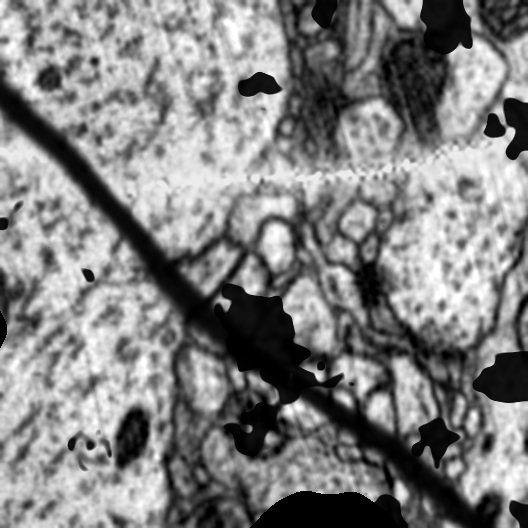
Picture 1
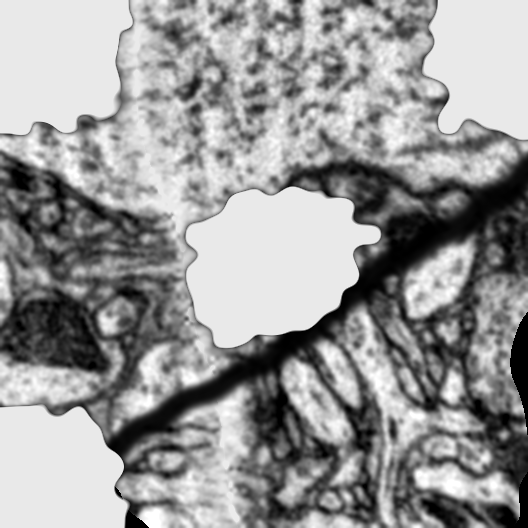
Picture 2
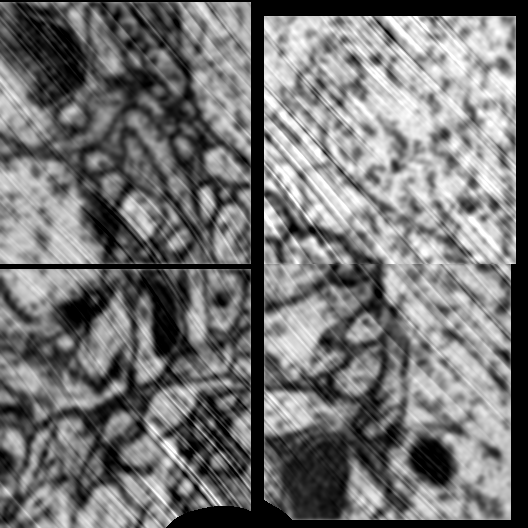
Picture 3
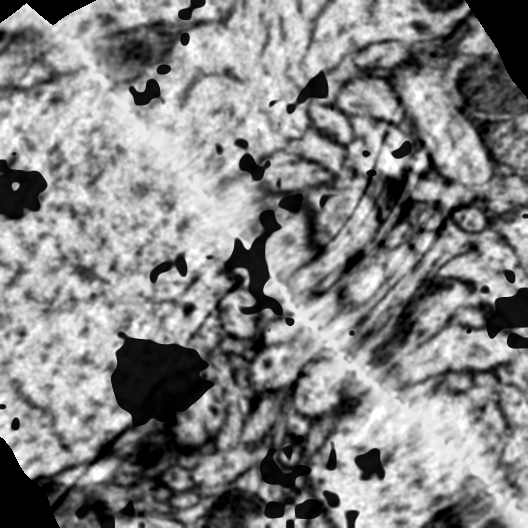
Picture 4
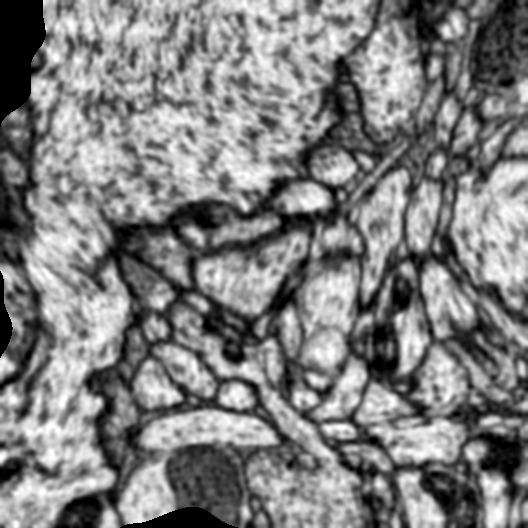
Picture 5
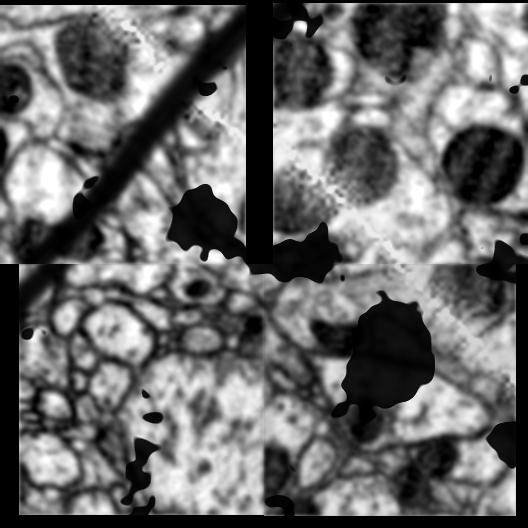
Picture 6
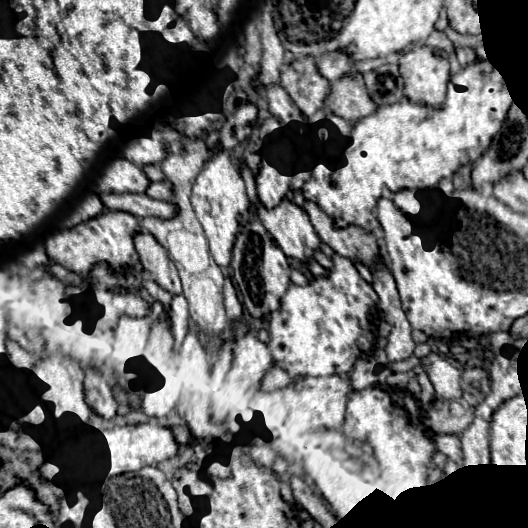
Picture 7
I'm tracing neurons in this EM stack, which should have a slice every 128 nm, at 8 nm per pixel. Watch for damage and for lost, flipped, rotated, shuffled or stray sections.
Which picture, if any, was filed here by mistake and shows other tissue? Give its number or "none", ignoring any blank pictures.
6

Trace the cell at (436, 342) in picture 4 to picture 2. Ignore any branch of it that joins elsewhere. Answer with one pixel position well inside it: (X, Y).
(316, 411)

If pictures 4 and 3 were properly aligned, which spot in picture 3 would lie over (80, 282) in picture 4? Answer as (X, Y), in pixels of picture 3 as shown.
(319, 63)

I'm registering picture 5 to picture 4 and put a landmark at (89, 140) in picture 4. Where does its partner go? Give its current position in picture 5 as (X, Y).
(82, 141)

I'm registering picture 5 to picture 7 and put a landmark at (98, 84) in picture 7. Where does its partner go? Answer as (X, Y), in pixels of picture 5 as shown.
(216, 60)

